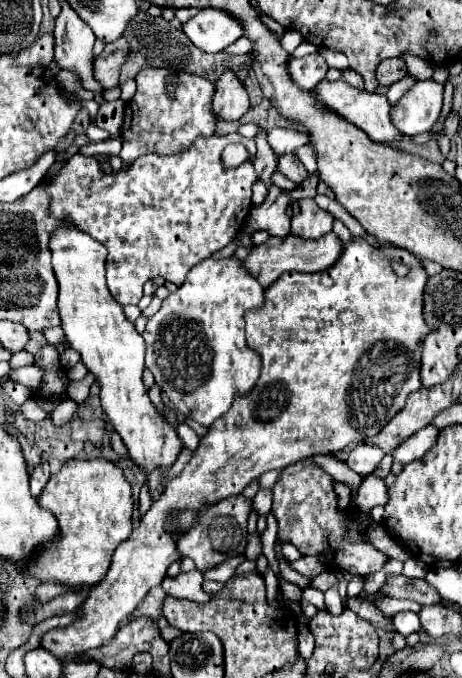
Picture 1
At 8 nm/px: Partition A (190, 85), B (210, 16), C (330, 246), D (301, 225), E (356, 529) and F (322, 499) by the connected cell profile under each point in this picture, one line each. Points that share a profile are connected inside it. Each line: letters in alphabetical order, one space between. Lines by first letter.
A
B
C
D
E F

